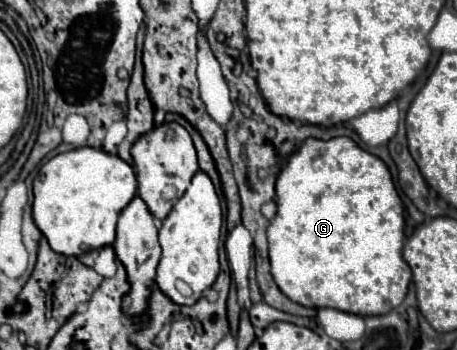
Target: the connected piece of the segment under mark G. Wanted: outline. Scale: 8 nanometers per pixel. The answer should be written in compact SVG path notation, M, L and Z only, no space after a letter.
M333 137L329 141L323 139L305 139L305 143L293 151L293 155L289 155L289 163L281 169L281 175L277 177L275 183L275 203L277 203L277 215L271 221L271 225L267 227L268 255L270 261L270 273L277 283L277 287L295 303L301 303L305 307L333 307L339 311L347 311L347 313L355 313L355 315L385 315L391 309L395 309L397 305L401 305L401 301L407 295L409 283L411 283L411 267L405 263L403 259L403 239L405 239L405 217L403 217L403 203L401 197L393 185L393 177L387 169L387 165L383 163L383 159L379 159L377 155L361 149L351 137Z

